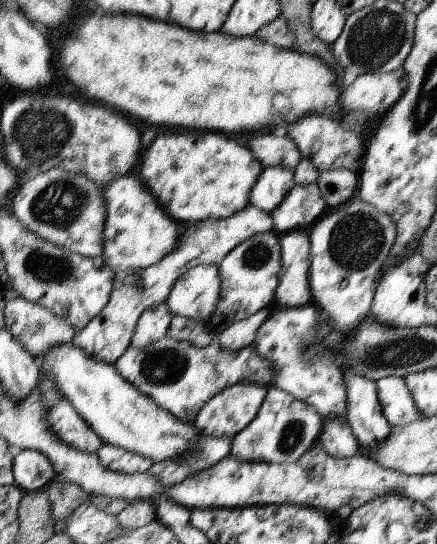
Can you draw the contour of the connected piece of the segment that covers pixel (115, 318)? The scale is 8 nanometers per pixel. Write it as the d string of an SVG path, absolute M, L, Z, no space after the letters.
M252 204L225 219L206 219L197 222L196 226L190 226L180 235L177 247L160 262L146 269L126 269L115 273L114 290L106 308L88 324L86 329L75 334L72 344L88 356L114 366L132 346L131 338L135 334L139 317L146 309L164 303L174 283L184 272L198 265L218 267L225 256L241 242L273 230L272 215Z

